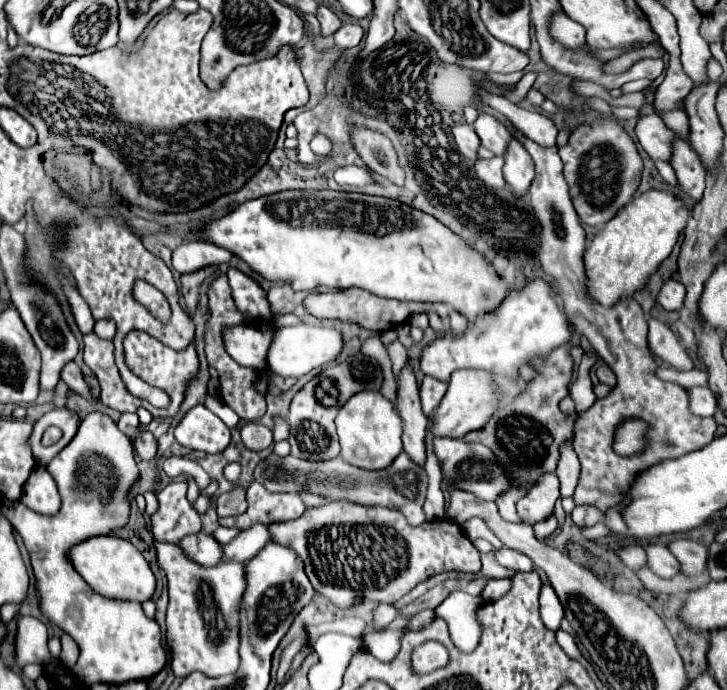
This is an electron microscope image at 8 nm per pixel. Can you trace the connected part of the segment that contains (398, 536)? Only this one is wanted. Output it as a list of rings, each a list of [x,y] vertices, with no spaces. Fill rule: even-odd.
[[[326,502],[316,508],[308,506],[306,512],[292,522],[270,524],[268,530],[272,542],[298,552],[298,556],[304,560],[306,576],[310,578],[316,594],[328,598],[340,610],[346,610],[362,600],[394,604],[422,580],[446,570],[460,570],[460,572],[480,570],[480,554],[456,522],[436,520],[436,522],[424,522],[422,526],[414,528],[406,522],[406,518],[398,510],[382,508],[382,506]],[[310,546],[316,546],[316,560],[310,554]]]

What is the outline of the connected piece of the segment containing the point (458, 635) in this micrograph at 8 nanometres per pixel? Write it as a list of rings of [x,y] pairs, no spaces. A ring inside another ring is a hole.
[[[452,592],[435,609],[435,615],[446,620],[450,638],[454,646],[462,652],[472,652],[482,636],[482,624],[478,620],[478,610],[482,598],[470,596],[466,592]]]

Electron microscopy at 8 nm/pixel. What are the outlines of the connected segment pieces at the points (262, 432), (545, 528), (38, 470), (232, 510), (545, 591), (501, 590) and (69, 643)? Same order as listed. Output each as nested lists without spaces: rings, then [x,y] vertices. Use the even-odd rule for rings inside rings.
[[[246,422],[240,428],[240,435],[243,444],[250,450],[263,450],[272,446],[274,442],[272,430],[260,422]]]
[[[552,514],[548,520],[544,520],[540,524],[540,530],[534,530],[534,534],[536,534],[538,540],[544,540],[544,538],[548,538],[556,530],[556,526],[558,526],[558,522],[556,522],[556,516]]]
[[[36,466],[30,474],[22,498],[20,498],[30,510],[36,510],[40,514],[54,514],[60,508],[60,494],[56,488],[56,482],[48,474],[44,466]]]
[[[234,488],[232,492],[224,492],[218,496],[216,510],[220,516],[232,516],[240,514],[246,510],[246,498],[244,498],[244,488]]]
[[[544,582],[542,590],[540,590],[540,618],[544,622],[544,626],[552,632],[556,632],[560,628],[560,622],[564,618],[564,608],[554,592],[554,588]]]
[[[510,578],[490,580],[490,582],[488,582],[488,586],[486,586],[486,588],[484,588],[484,592],[482,592],[482,598],[484,598],[484,602],[498,600],[498,598],[502,598],[508,590],[510,590]]]
[[[62,634],[60,642],[62,642],[62,654],[60,654],[62,664],[66,664],[66,668],[74,668],[76,660],[78,660],[78,646],[76,646],[76,642],[72,640],[70,634]]]

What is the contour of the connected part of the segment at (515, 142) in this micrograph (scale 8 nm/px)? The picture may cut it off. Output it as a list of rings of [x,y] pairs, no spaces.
[[[512,138],[506,148],[504,178],[516,196],[524,196],[534,178],[534,162],[518,138]]]

